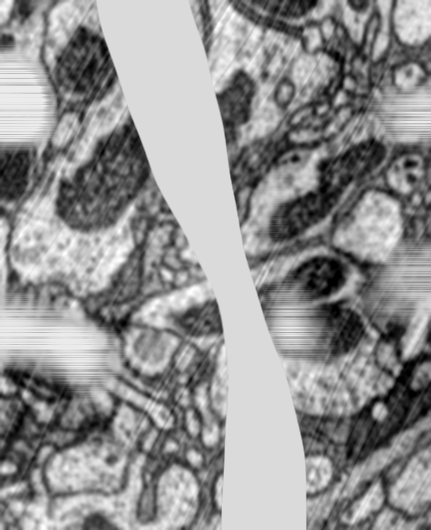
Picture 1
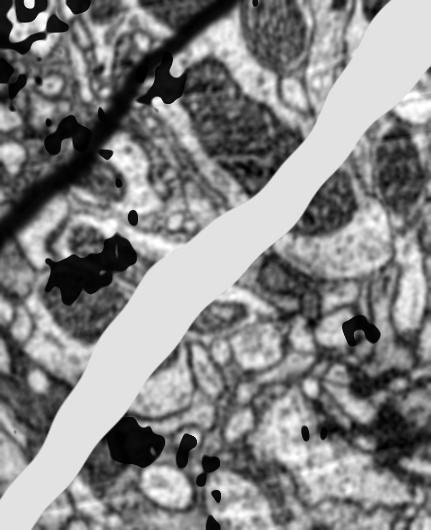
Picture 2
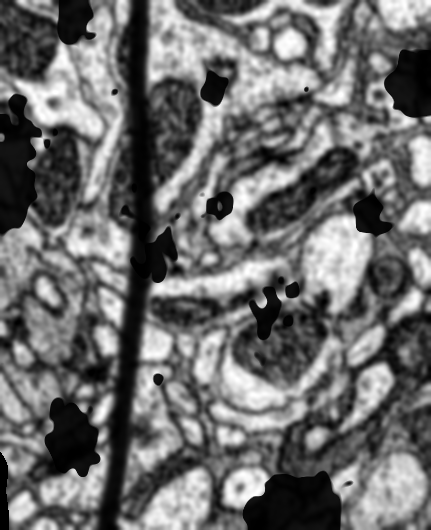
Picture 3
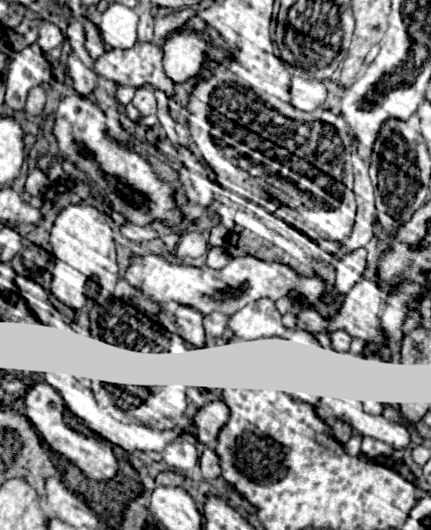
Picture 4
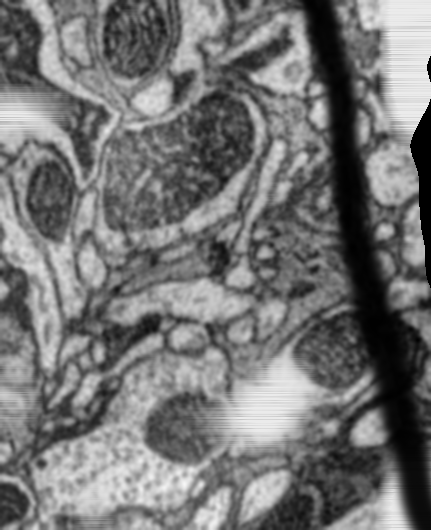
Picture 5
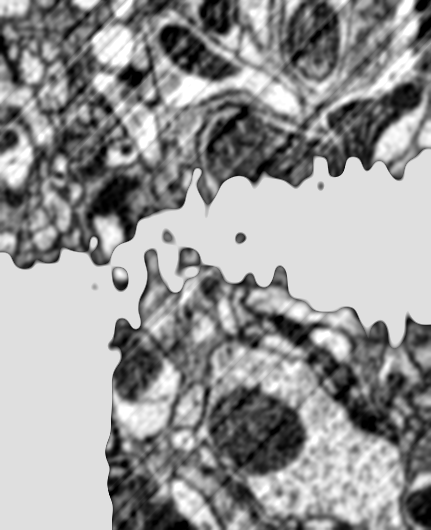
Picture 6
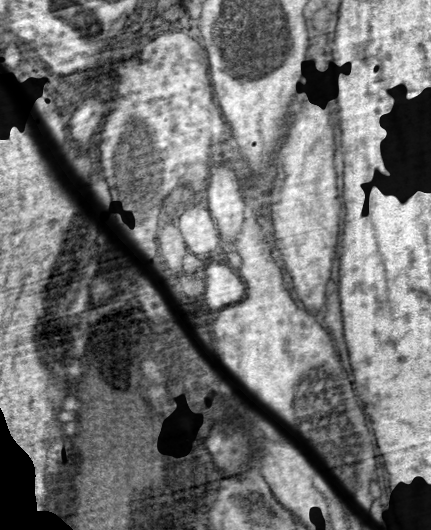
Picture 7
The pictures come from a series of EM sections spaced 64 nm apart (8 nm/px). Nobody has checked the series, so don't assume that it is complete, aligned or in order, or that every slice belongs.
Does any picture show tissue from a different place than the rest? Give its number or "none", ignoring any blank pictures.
7

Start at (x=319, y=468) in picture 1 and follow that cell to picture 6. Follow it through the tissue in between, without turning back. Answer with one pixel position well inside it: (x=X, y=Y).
(x=191, y=506)

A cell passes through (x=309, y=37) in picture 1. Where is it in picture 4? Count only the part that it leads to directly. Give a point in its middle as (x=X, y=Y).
(x=144, y=31)

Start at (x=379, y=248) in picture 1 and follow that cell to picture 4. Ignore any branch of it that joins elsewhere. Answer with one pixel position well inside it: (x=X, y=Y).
(x=83, y=248)

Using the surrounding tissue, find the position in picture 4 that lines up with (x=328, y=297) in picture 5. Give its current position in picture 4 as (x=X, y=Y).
(x=143, y=294)

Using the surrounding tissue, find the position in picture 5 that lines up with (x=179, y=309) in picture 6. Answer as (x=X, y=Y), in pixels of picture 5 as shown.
(x=280, y=301)

